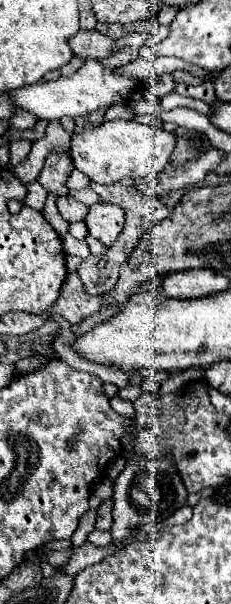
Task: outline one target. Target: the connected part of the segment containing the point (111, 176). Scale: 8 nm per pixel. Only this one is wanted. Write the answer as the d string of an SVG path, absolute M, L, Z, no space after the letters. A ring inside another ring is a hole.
M113 120L97 128L77 130L71 138L71 156L75 168L97 184L115 184L119 180L145 178L163 172L171 164L175 136L167 130L139 124L135 120Z

